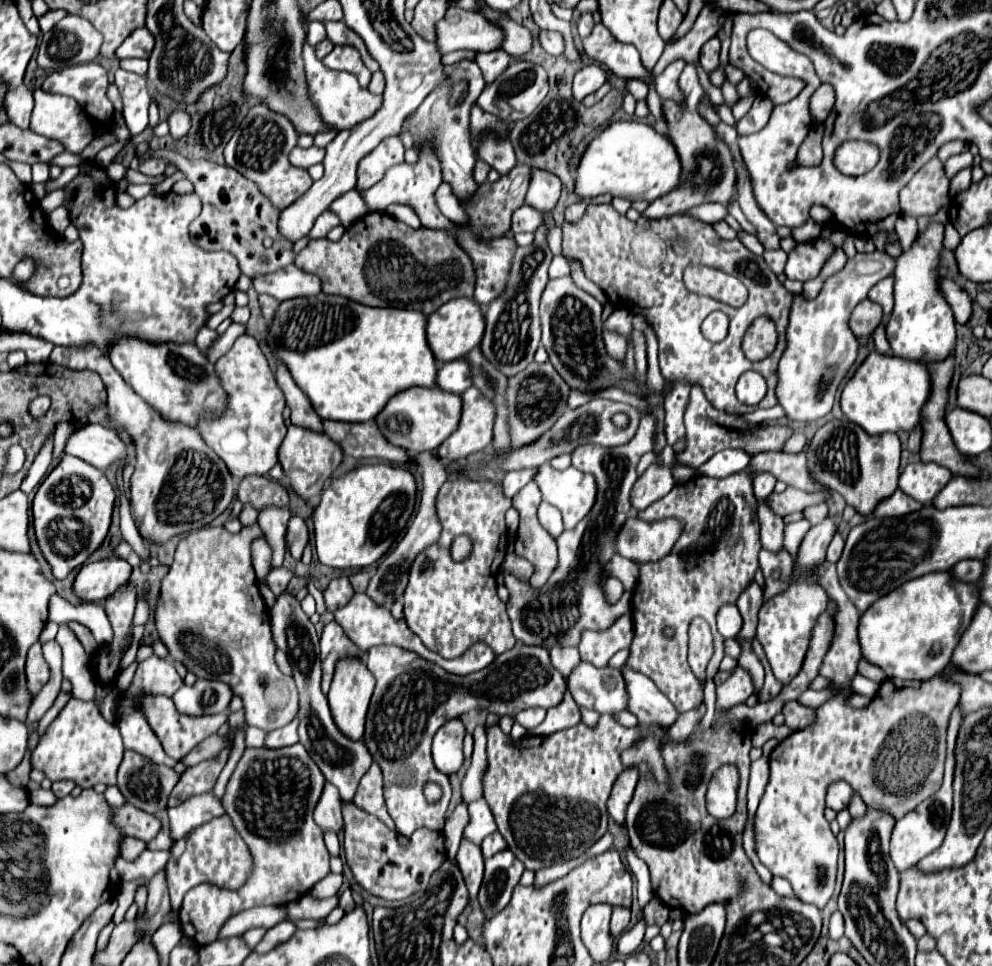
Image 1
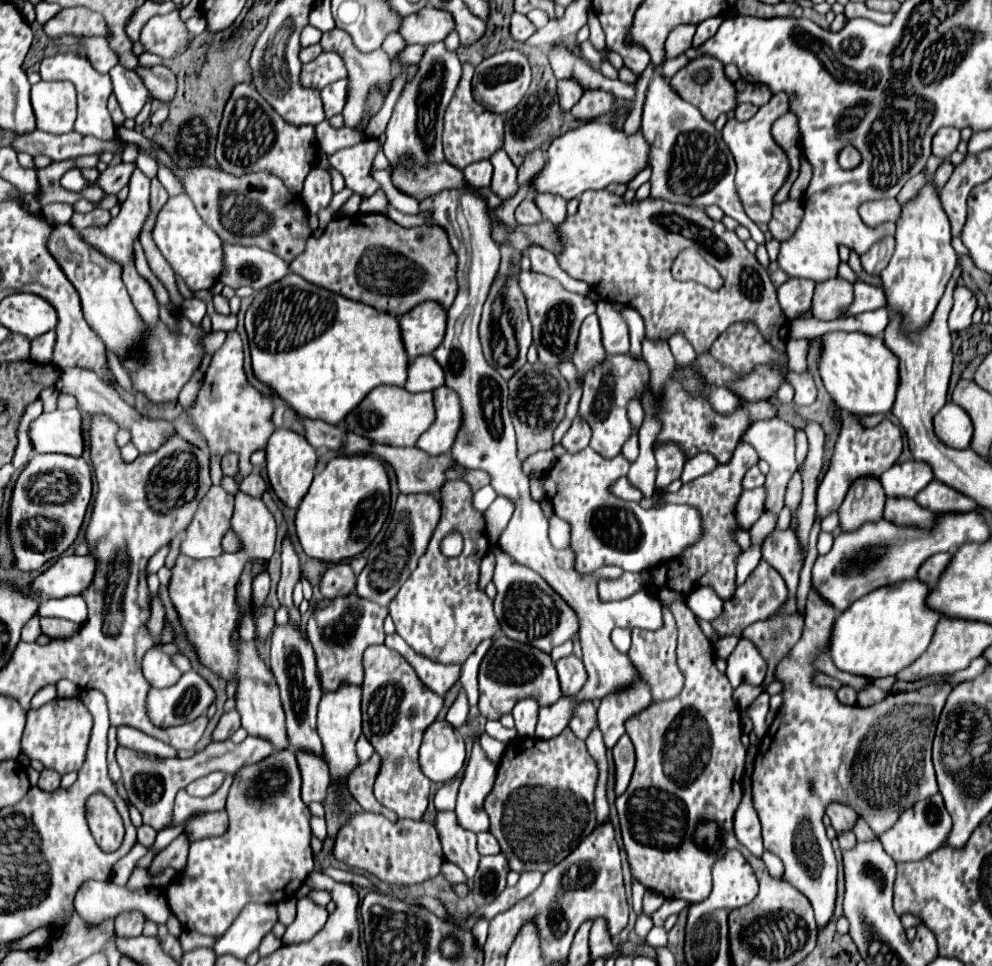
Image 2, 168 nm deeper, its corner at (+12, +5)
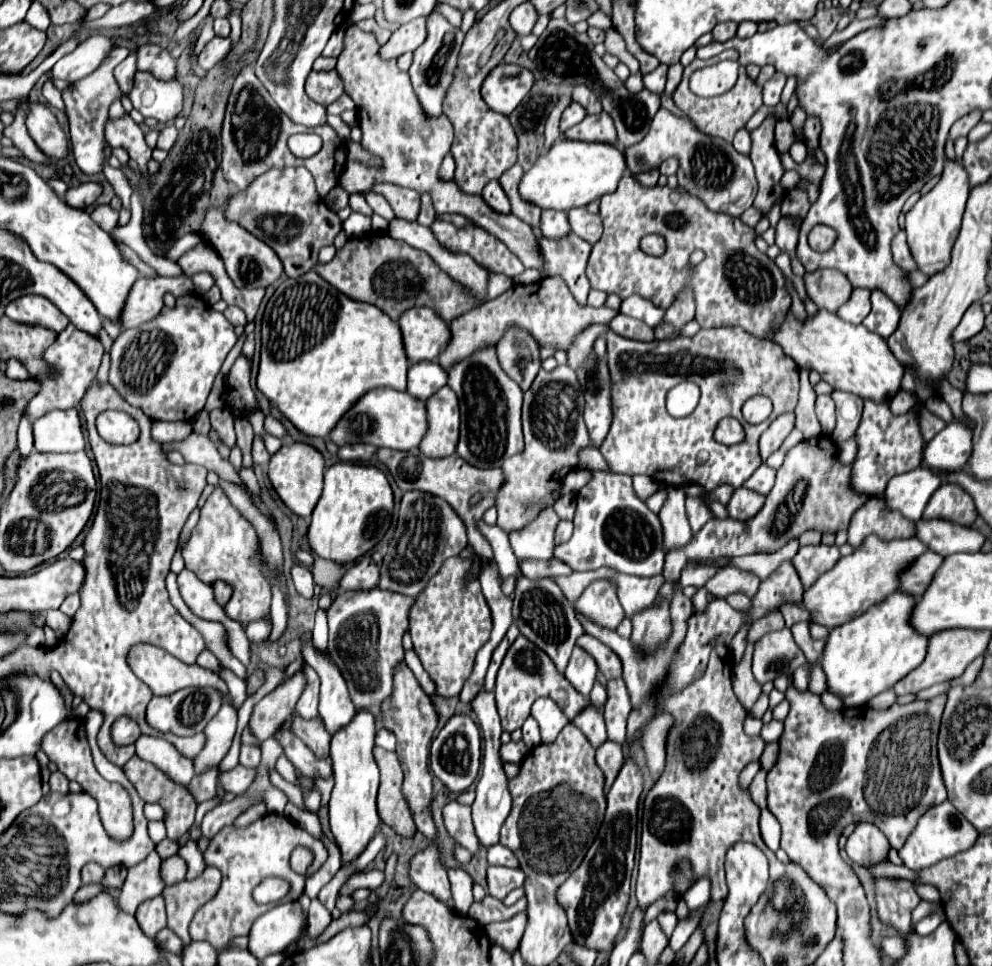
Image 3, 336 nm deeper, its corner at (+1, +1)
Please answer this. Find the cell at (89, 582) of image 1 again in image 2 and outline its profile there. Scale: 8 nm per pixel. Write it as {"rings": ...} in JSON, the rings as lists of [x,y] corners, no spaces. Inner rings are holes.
{"rings":[[[60,555],[44,573],[40,573],[34,579],[32,589],[52,599],[80,595],[84,587],[90,585],[94,577],[94,569],[96,563],[90,557]]]}

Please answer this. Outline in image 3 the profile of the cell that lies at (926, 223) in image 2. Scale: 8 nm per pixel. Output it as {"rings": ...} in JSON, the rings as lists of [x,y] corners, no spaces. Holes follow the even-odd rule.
{"rings":[[[947,161],[939,183],[927,195],[923,195],[905,215],[907,245],[911,249],[913,261],[917,263],[917,269],[927,277],[933,277],[951,263],[951,249],[961,229],[961,217],[965,211],[967,197],[969,197],[969,181],[961,161]]]}

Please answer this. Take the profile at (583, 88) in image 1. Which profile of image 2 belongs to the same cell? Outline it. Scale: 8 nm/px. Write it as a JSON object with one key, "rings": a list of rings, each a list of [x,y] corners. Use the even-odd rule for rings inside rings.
{"rings":[[[558,81],[558,97],[562,113],[568,113],[578,103],[582,93],[584,91],[580,89],[580,85],[576,85],[576,81]]]}

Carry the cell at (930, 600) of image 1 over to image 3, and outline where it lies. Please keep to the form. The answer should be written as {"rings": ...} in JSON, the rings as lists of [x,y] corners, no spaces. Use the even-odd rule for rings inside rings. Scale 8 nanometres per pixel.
{"rings":[[[891,593],[887,601],[867,609],[867,613],[857,619],[831,629],[823,649],[821,667],[827,675],[829,691],[837,695],[845,707],[865,705],[871,697],[891,689],[899,679],[923,663],[929,637],[915,633],[915,629],[907,625],[911,605],[915,605],[913,597],[907,597],[905,593]]]}

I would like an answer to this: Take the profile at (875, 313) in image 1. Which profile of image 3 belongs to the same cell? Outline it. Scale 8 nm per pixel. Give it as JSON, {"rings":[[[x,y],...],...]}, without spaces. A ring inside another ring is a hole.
{"rings":[[[821,269],[815,273],[805,273],[805,289],[819,309],[837,313],[837,309],[851,297],[851,283],[847,277],[835,269]]]}

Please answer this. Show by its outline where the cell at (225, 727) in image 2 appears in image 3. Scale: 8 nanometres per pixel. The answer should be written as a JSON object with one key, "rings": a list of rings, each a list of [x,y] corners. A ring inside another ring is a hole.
{"rings":[[[295,673],[289,681],[285,681],[281,687],[265,695],[251,713],[249,719],[249,731],[255,739],[265,741],[283,725],[283,721],[293,713],[293,707],[303,691],[305,679],[303,673]]]}

